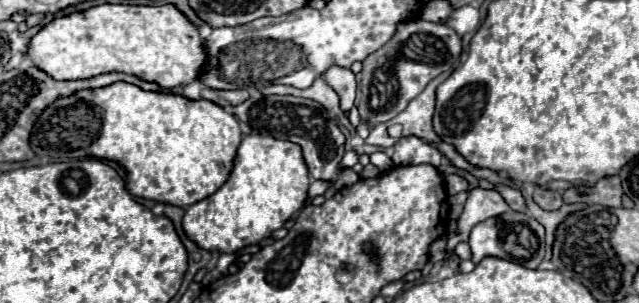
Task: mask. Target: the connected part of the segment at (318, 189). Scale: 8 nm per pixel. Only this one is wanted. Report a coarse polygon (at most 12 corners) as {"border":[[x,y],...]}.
{"border":[[315,180],[309,187],[304,207],[322,196],[332,184]]}

